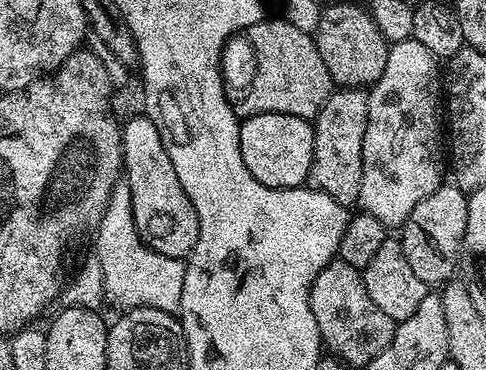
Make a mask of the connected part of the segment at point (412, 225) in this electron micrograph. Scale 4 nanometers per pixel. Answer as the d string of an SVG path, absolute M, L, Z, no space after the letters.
M443 183L413 208L401 228L400 240L408 263L428 287L445 284L457 270L464 231L467 229L469 196L453 183Z

